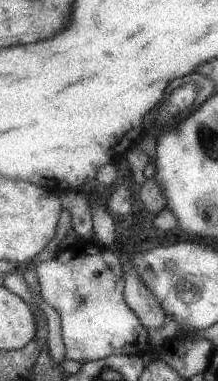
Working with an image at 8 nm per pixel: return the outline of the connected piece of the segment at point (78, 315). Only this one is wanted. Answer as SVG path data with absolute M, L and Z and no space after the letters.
M77 240L66 247L60 247L54 258L34 264L40 298L59 314L65 360L75 360L82 364L110 355L144 356L145 352L150 352L146 328L124 299L125 278L121 263L117 249L102 249L92 242Z

